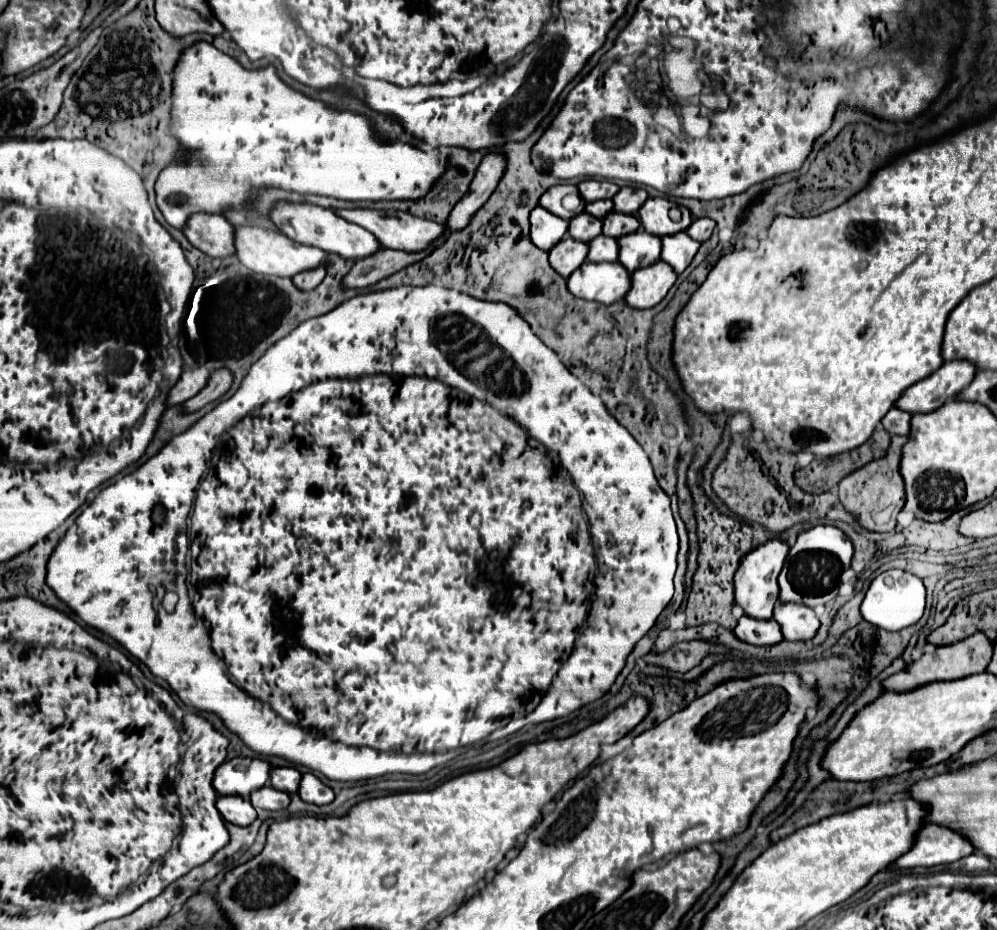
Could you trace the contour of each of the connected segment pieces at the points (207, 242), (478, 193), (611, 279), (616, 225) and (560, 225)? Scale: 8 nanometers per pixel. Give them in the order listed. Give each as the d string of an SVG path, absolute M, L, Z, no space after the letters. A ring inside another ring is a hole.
M196 213L186 223L184 235L196 249L208 253L210 257L236 255L236 227L224 215Z
M490 151L482 159L482 163L480 163L480 167L478 167L478 171L470 183L468 193L456 203L456 207L450 213L450 219L448 219L450 231L456 231L456 229L462 229L468 225L472 215L492 195L492 191L500 183L502 175L504 175L504 153Z
M584 261L568 277L568 289L574 297L614 305L616 301L624 301L630 289L630 273L618 261L614 263Z
M616 211L608 213L608 217L604 217L602 223L604 223L602 233L608 235L608 237L614 237L614 239L618 239L622 235L628 235L628 233L634 233L640 227L638 217L622 215L622 213L616 213Z
M536 207L530 213L530 237L536 247L542 251L550 251L558 241L566 237L568 231L568 221L552 215L544 207Z

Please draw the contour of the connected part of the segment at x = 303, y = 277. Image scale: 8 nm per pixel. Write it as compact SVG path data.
M318 267L318 269L312 269L312 271L306 271L306 273L298 273L296 277L292 277L294 285L298 289L304 289L304 291L312 291L320 285L320 281L324 279L326 275L326 269L324 267Z

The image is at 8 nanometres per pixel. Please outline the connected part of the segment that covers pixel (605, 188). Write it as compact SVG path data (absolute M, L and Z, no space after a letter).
M594 179L582 181L582 183L578 185L578 191L580 191L580 195L582 195L582 199L584 199L586 203L600 201L600 199L612 199L618 189L620 189L620 187L614 185L612 181L594 181Z

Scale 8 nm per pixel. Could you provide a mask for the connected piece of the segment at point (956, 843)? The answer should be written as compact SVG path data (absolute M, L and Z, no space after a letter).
M940 825L922 827L916 833L914 845L908 853L900 855L888 869L908 869L908 867L934 867L954 863L966 855L974 853L974 847L962 839L960 835L952 833Z

